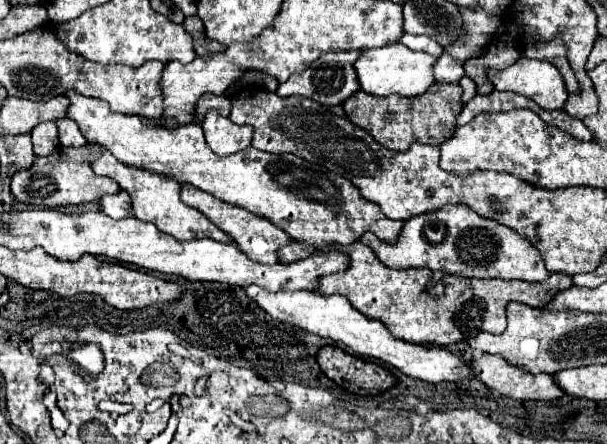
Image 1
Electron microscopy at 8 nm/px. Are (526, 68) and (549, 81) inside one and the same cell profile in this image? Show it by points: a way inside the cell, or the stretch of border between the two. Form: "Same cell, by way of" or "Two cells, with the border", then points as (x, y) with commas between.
Same cell, by way of (538, 74)

